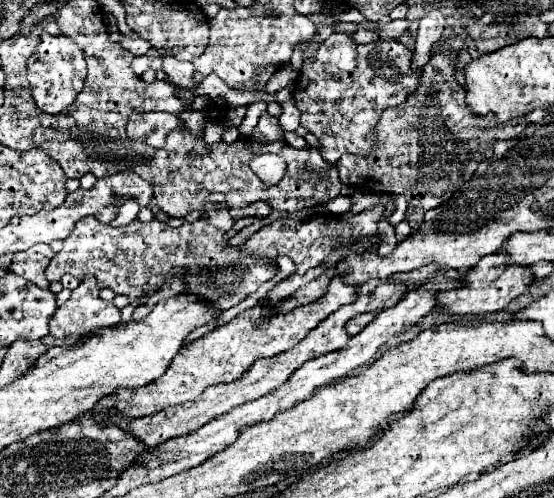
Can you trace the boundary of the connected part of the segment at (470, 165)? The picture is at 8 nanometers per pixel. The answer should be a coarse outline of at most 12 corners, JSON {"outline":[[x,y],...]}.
{"outline":[[438,68],[376,124],[342,184],[410,196],[406,218],[445,202],[518,138],[526,116],[472,114]]}

